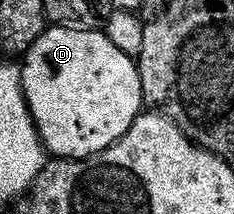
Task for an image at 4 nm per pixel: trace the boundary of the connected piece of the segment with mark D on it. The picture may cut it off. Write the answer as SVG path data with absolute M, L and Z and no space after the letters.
M51 24L34 40L32 47L26 50L20 61L20 72L22 75L22 94L26 100L30 118L34 120L38 138L42 140L43 150L54 159L90 157L93 153L104 151L104 147L116 143L120 139L120 135L124 135L124 131L128 131L128 127L132 127L132 123L144 109L142 92L140 91L140 75L138 74L135 58L124 55L124 51L120 51L120 47L115 47L106 38L105 32L98 29L70 29L67 25Z

